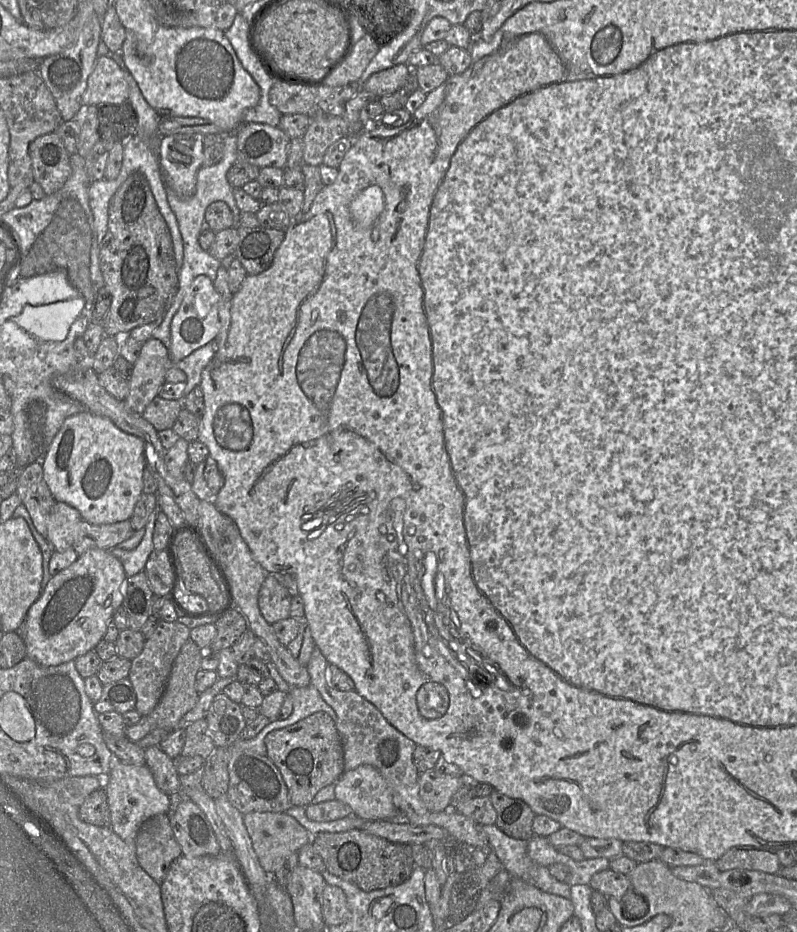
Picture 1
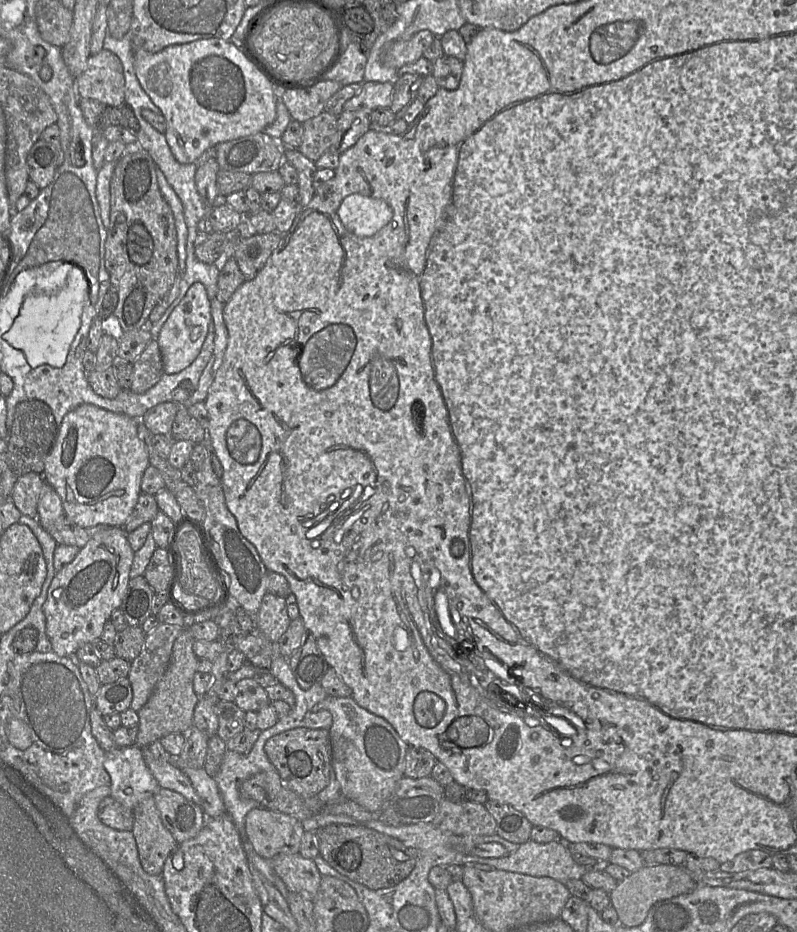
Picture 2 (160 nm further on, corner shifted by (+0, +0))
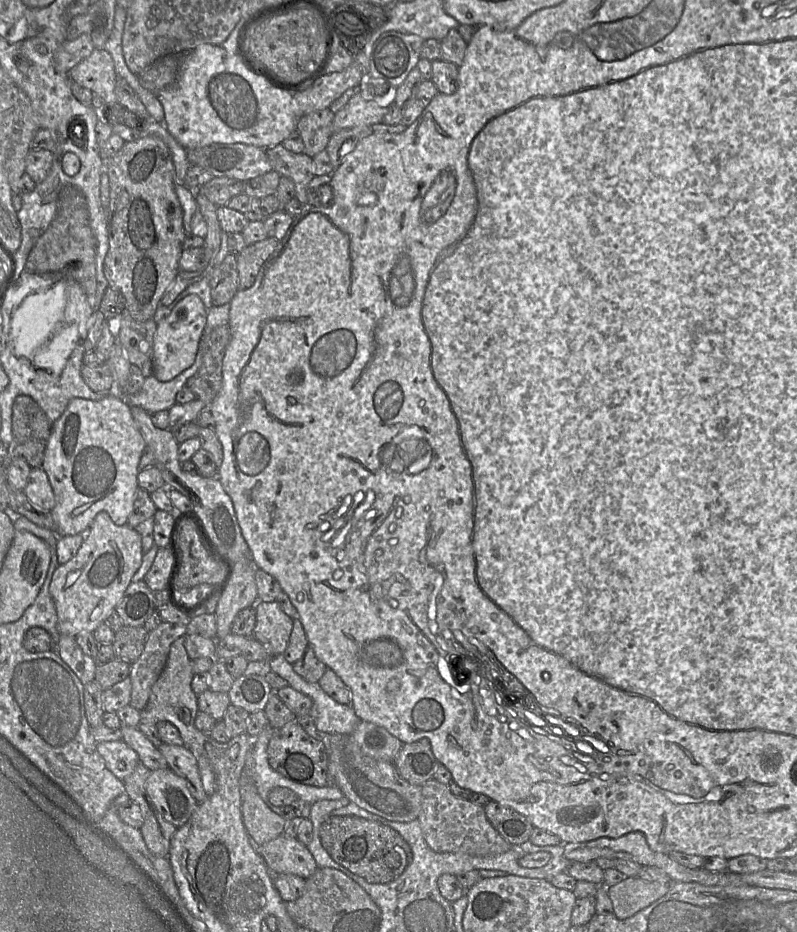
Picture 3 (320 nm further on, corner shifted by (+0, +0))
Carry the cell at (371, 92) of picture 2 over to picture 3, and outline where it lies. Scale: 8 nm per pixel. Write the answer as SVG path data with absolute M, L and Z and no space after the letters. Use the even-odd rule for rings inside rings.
M356 93L334 114L333 132L357 126L371 127L381 123L388 109L389 107L379 106Z

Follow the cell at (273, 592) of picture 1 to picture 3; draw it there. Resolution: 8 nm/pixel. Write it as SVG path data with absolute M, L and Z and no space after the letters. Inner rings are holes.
M258 601L255 606L256 624L252 637L267 651L269 657L283 654L293 629L290 618L277 601Z

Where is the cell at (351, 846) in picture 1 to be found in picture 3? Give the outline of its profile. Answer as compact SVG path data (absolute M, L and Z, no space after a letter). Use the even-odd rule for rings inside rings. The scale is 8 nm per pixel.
M329 816L320 826L319 838L336 863L371 884L388 884L396 880L412 861L412 850L397 831L359 816Z

